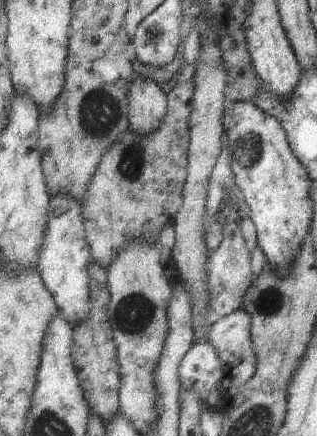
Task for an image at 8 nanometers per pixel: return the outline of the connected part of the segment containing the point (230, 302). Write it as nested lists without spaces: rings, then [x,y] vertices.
[[[228,223],[223,228],[224,239],[215,252],[209,251],[209,288],[211,289],[211,309],[216,318],[226,317],[240,309],[244,297],[250,287],[253,274],[253,259],[247,248],[247,243],[242,233],[241,224]]]

